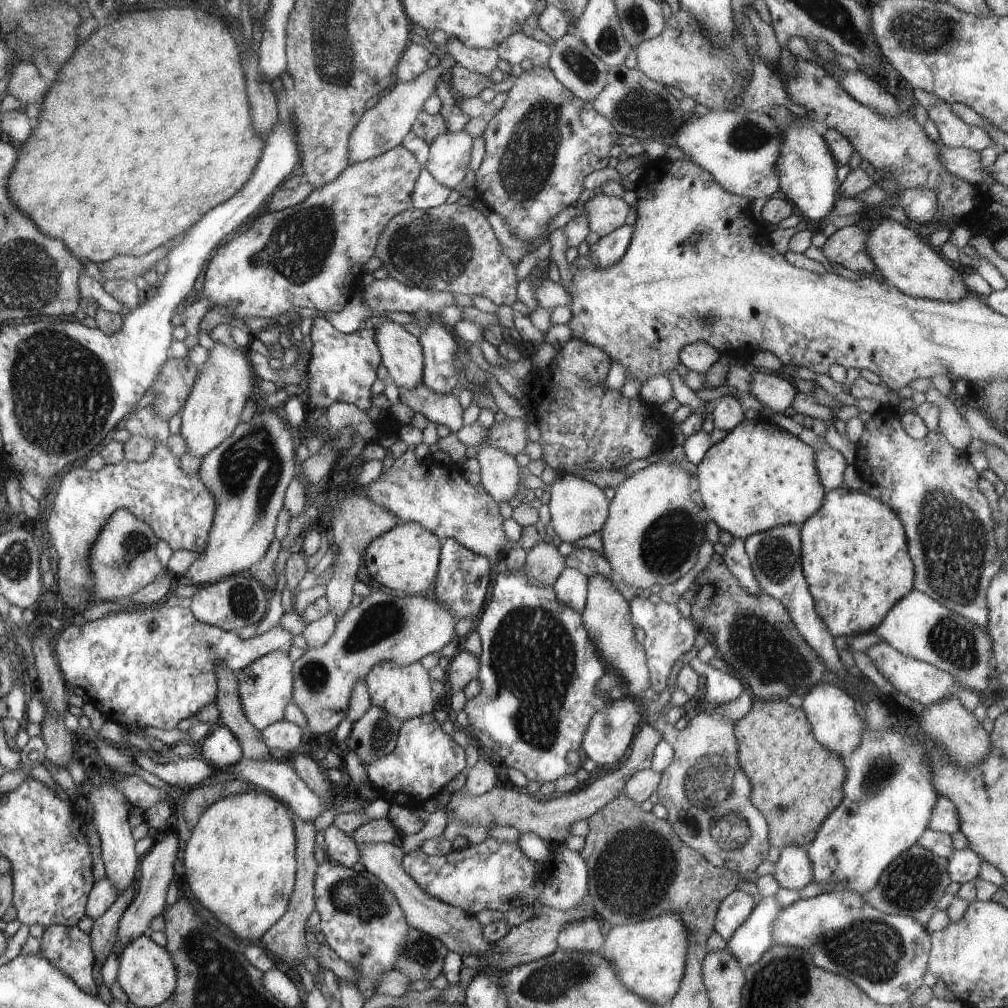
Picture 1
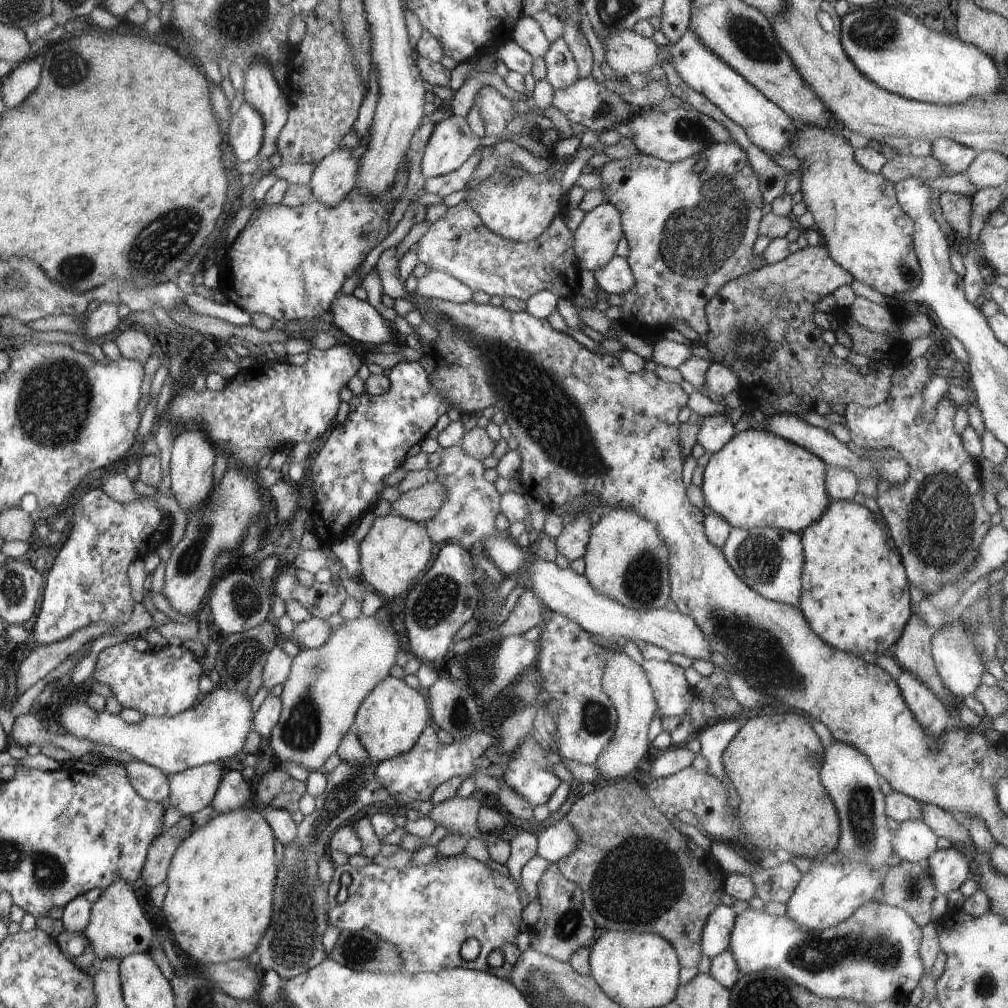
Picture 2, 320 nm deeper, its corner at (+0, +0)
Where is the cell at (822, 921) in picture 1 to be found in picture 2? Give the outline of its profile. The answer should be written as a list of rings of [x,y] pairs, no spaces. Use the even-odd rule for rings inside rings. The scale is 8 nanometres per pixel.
[[[868,901],[844,922],[825,930],[806,930],[804,926],[792,922],[786,914],[775,916],[750,908],[736,916],[728,950],[732,950],[742,975],[768,968],[777,969],[820,998],[842,998],[870,1004],[892,1000],[906,1005],[924,976],[924,964],[920,957],[922,936],[922,927],[904,910],[884,902]]]

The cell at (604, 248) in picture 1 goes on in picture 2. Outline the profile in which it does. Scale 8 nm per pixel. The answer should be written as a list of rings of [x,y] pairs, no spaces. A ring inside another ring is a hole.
[[[615,255],[606,266],[596,268],[594,272],[596,283],[605,293],[622,295],[632,290],[634,276],[627,260]]]

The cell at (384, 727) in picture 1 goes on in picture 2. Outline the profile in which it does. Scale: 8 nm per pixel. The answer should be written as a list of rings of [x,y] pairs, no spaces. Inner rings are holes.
[[[368,754],[368,760],[364,766],[352,766],[350,762],[340,760],[340,764],[327,774],[328,786],[322,792],[322,795],[316,797],[316,810],[312,814],[308,814],[298,824],[298,838],[288,844],[284,848],[284,860],[280,862],[280,872],[278,872],[278,886],[274,890],[274,916],[270,922],[270,928],[261,939],[261,945],[258,946],[258,956],[260,963],[257,967],[262,973],[268,970],[274,970],[284,979],[292,979],[300,974],[314,969],[328,959],[326,954],[324,935],[328,929],[328,906],[330,899],[328,898],[328,890],[322,886],[322,882],[318,880],[318,862],[320,858],[328,857],[330,836],[346,822],[352,820],[352,816],[356,812],[360,812],[364,806],[372,806],[378,802],[384,802],[392,794],[380,783],[377,775],[374,773],[375,766],[379,763]]]

